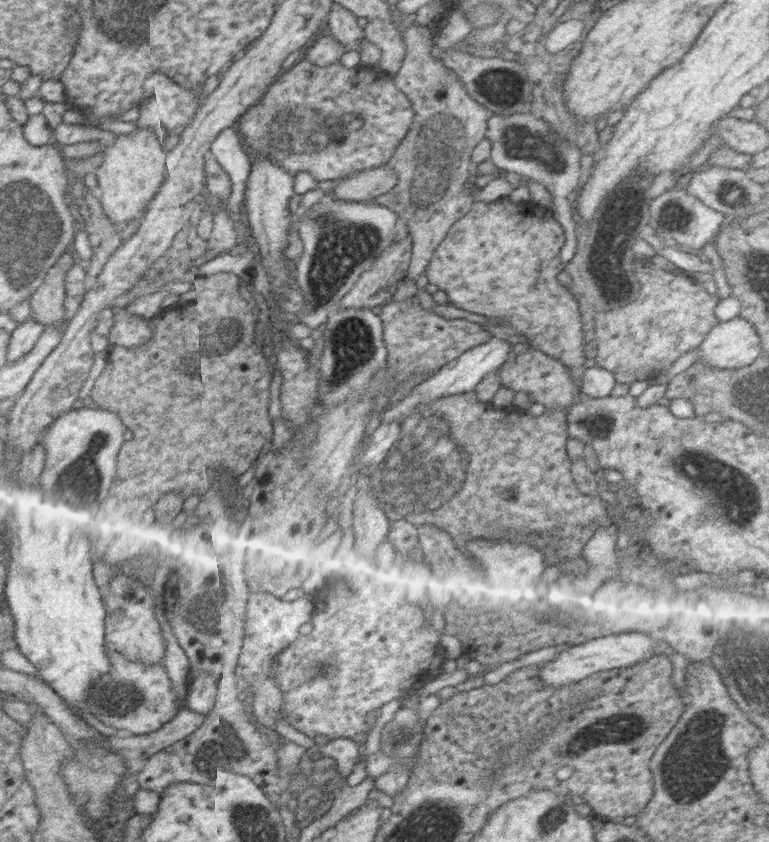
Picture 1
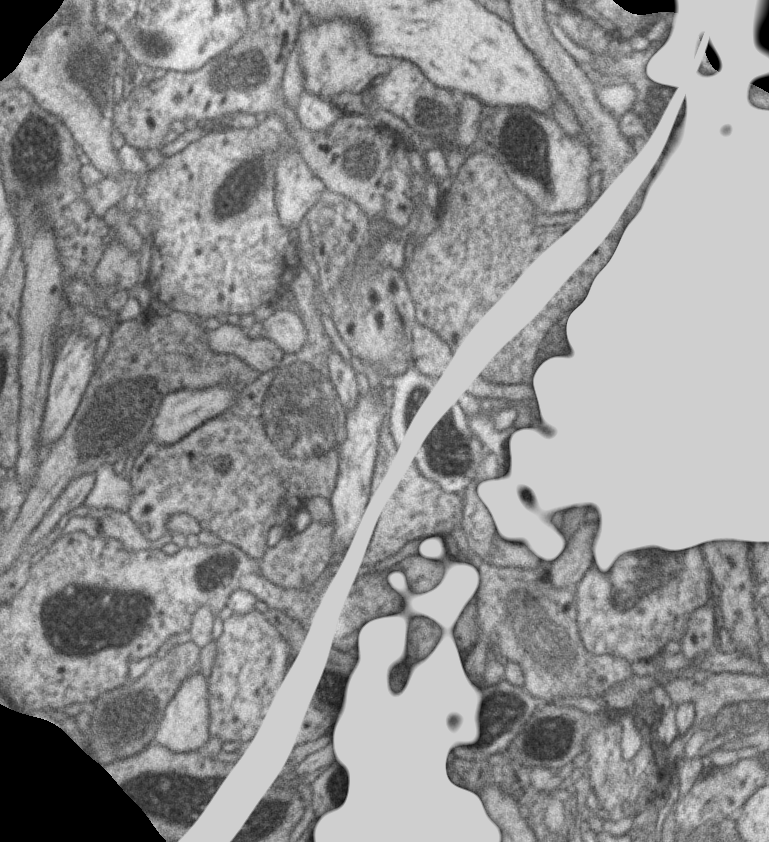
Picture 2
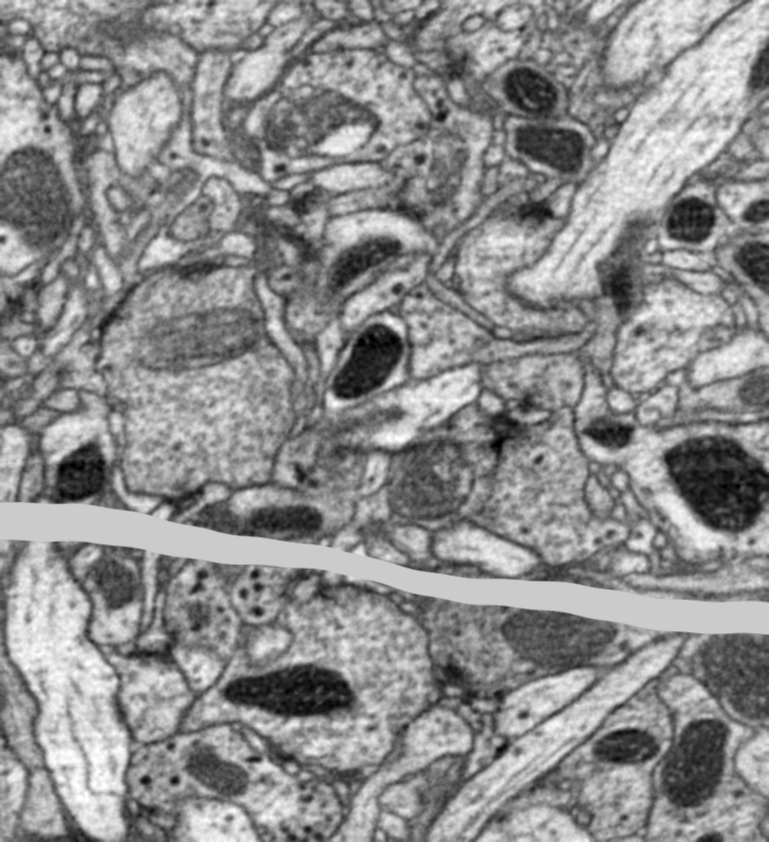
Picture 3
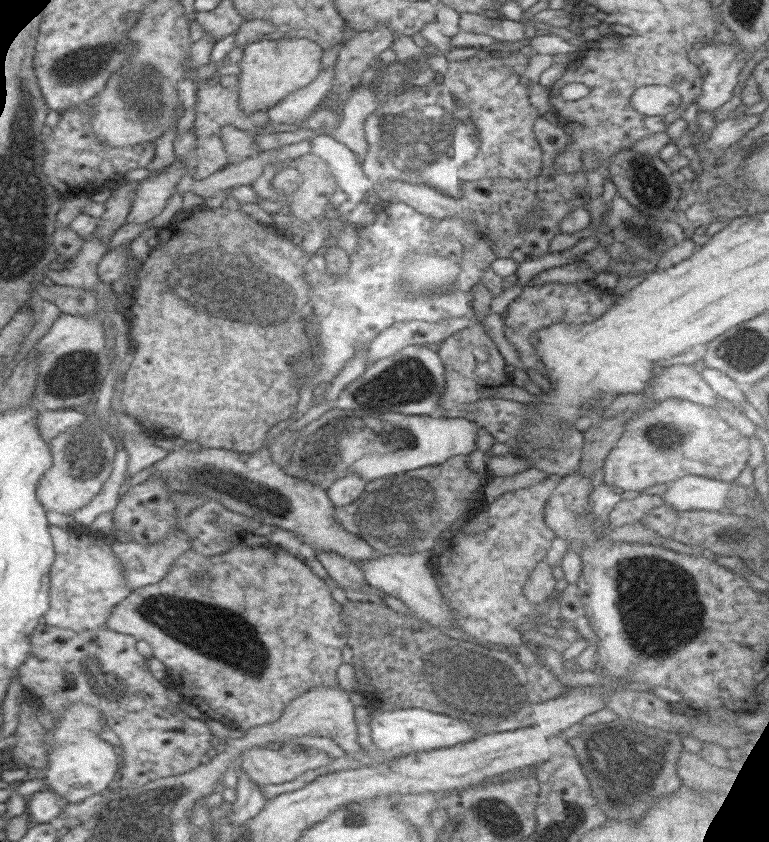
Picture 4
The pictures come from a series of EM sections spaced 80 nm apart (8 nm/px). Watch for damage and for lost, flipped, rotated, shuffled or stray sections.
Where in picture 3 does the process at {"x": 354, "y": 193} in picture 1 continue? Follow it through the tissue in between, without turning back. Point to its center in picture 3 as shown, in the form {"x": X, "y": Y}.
{"x": 347, "y": 178}

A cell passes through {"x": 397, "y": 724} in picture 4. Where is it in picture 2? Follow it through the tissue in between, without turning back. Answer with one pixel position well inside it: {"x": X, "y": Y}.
{"x": 72, "y": 370}

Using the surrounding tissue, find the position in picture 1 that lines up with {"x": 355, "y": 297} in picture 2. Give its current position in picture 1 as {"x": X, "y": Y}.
{"x": 299, "y": 502}

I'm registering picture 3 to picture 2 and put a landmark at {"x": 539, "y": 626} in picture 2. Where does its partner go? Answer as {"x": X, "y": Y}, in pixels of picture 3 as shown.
{"x": 441, "y": 164}

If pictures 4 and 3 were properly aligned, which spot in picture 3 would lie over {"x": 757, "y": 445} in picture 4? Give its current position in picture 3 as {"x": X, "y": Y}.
{"x": 742, "y": 301}

